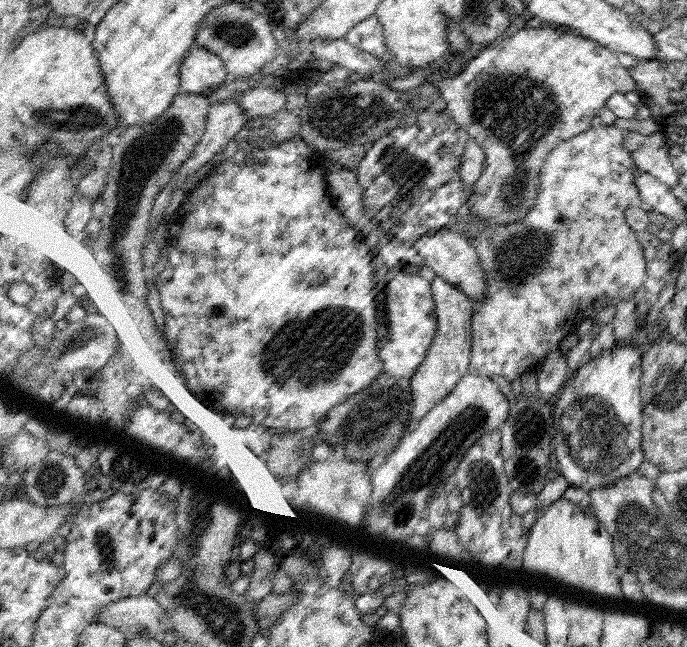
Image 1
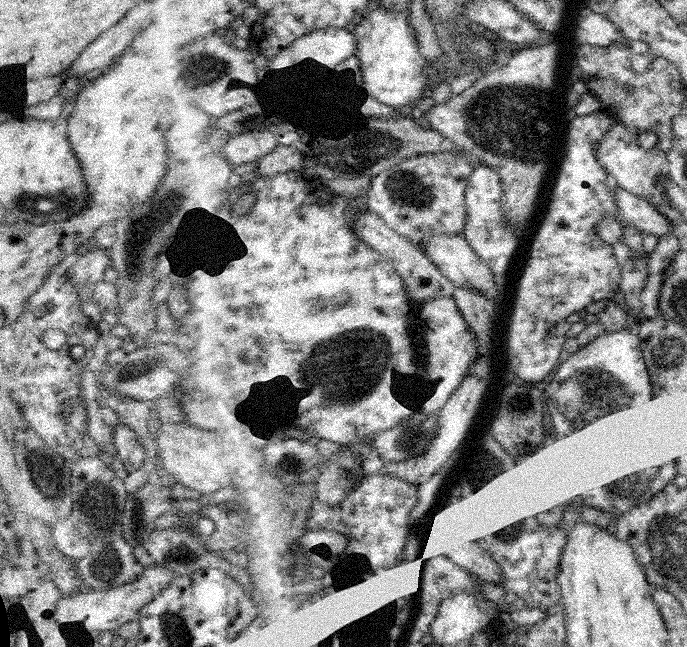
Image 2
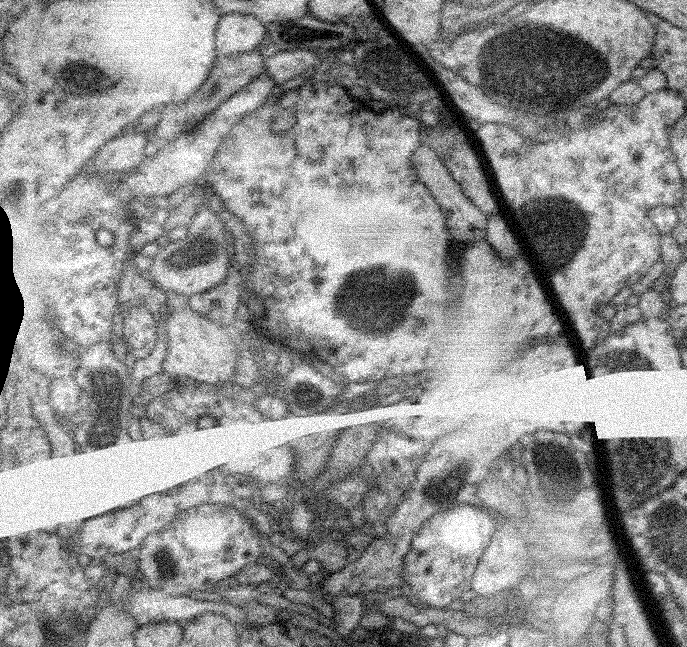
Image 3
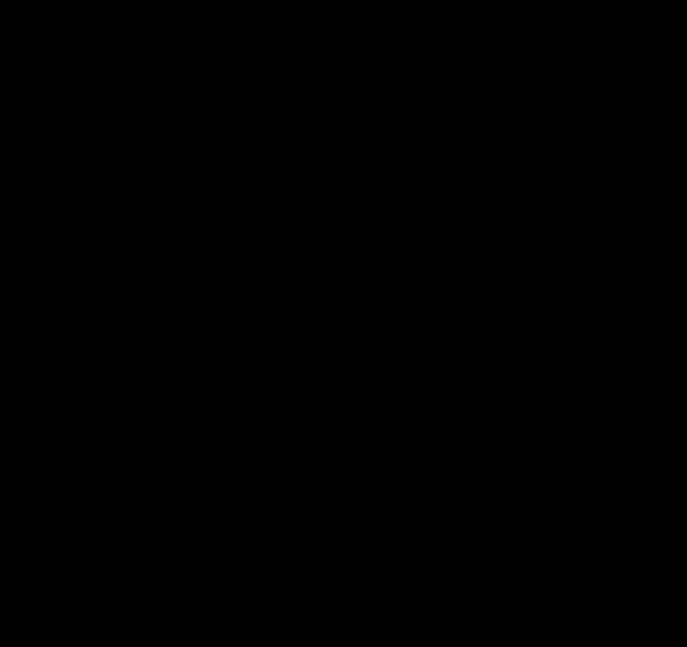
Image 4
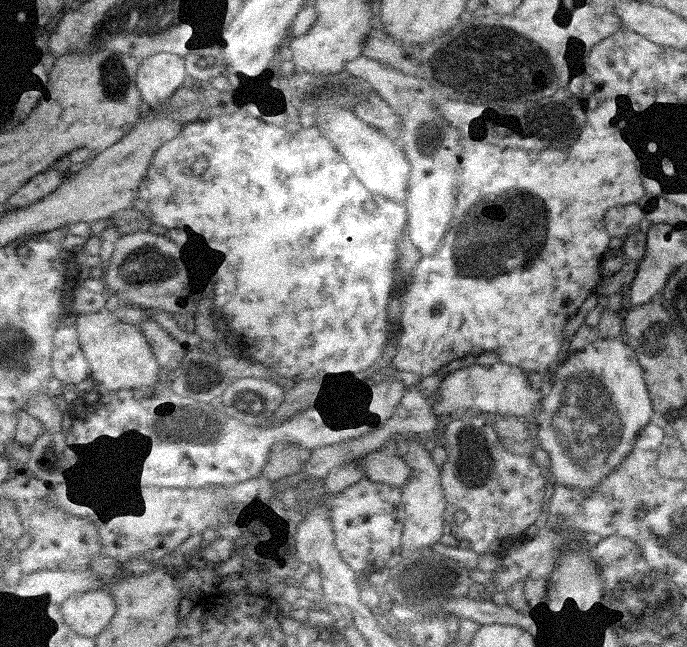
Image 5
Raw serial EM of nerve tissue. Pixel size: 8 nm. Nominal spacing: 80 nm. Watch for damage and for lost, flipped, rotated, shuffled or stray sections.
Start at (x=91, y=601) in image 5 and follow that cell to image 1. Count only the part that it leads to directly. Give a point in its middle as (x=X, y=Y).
(x=100, y=646)

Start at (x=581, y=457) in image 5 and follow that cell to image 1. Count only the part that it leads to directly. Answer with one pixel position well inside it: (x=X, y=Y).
(x=596, y=427)

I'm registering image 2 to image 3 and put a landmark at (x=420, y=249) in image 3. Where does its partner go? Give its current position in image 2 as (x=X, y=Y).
(x=391, y=312)

